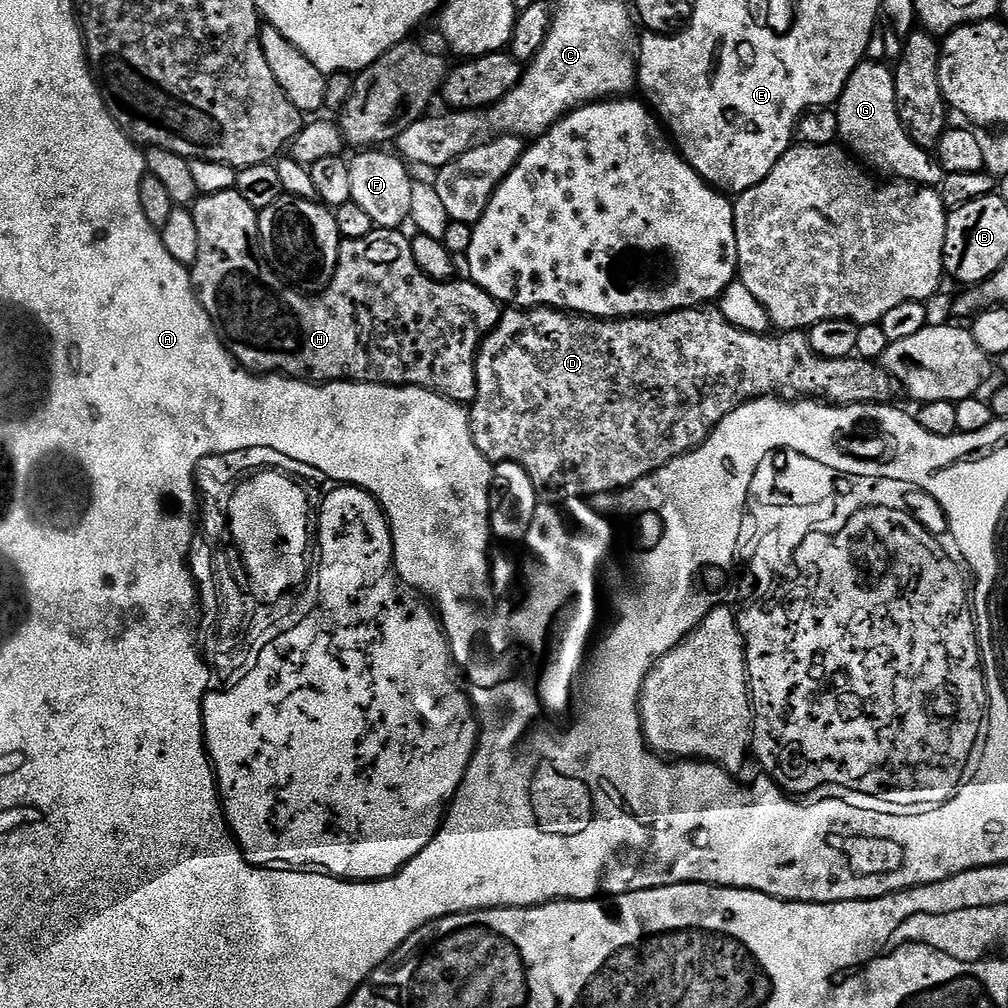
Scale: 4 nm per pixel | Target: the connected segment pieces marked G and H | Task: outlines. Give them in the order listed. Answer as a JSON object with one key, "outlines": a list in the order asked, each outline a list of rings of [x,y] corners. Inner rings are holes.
{"outlines":[[[[862,62],[854,74],[850,74],[834,108],[840,127],[839,139],[845,140],[843,143],[853,157],[859,158],[869,169],[885,172],[888,175],[885,177],[910,184],[939,185],[946,173],[925,149],[919,148],[906,134],[898,118],[896,77],[893,69],[886,65],[884,62]]],[[[235,190],[230,192],[219,192],[218,194],[210,194],[209,196],[201,195],[196,203],[191,205],[190,211],[194,218],[194,226],[198,226],[198,258],[196,263],[191,265],[190,271],[192,274],[192,285],[196,287],[196,296],[200,300],[201,306],[206,310],[206,314],[215,323],[217,329],[222,333],[222,339],[225,345],[231,346],[230,351],[236,357],[240,367],[248,369],[252,374],[279,374],[287,376],[294,380],[306,380],[309,382],[363,382],[365,384],[399,384],[401,386],[411,386],[413,388],[431,388],[439,396],[446,396],[450,400],[455,400],[457,404],[464,406],[473,400],[476,396],[476,354],[480,351],[480,342],[492,331],[492,328],[497,324],[502,315],[501,305],[490,294],[486,294],[486,290],[482,290],[478,285],[472,283],[471,279],[453,278],[451,280],[432,280],[426,274],[422,274],[422,270],[418,270],[418,266],[414,262],[414,254],[412,253],[412,241],[406,235],[403,236],[403,231],[393,230],[390,228],[381,228],[373,230],[367,238],[358,238],[357,240],[344,240],[340,246],[338,254],[338,266],[334,278],[328,283],[328,287],[319,294],[305,294],[303,291],[297,290],[295,287],[289,286],[277,273],[274,271],[271,263],[265,262],[258,255],[260,247],[260,231],[258,230],[258,222],[260,221],[258,210],[254,206],[250,206],[250,202],[246,202],[246,198],[242,198],[242,194],[238,194]]]]}

